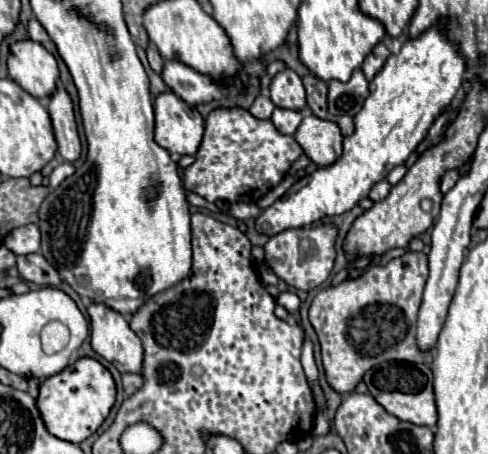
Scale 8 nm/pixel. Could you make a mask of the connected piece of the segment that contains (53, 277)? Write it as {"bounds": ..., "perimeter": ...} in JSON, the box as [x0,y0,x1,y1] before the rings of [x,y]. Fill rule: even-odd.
{"bounds":[17,253,61,287],"perimeter":[[[29,253],[17,257],[17,271],[23,279],[33,281],[37,285],[51,285],[57,287],[61,283],[59,273],[47,263],[41,253]]]}

